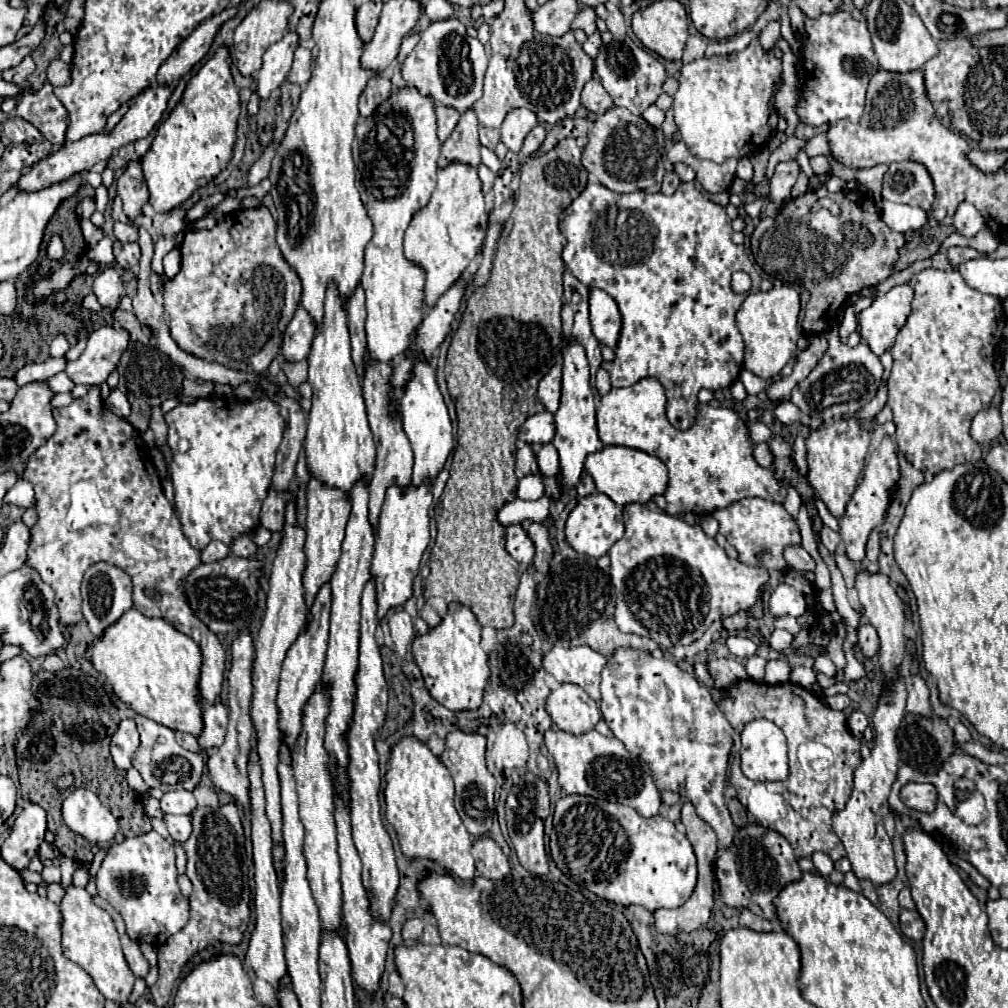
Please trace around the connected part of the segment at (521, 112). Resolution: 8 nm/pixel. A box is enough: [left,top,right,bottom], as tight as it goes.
[501,109,537,153]

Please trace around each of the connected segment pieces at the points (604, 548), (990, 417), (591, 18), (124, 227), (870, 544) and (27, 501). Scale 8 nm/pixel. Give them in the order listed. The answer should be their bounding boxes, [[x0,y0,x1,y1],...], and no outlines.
[[565,493,625,557],[971,405,1001,443],[571,7,597,33],[113,221,137,243],[865,530,880,571],[3,479,35,507]]

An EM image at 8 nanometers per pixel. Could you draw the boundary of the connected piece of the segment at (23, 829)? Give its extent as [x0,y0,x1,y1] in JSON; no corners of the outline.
[1,803,45,871]

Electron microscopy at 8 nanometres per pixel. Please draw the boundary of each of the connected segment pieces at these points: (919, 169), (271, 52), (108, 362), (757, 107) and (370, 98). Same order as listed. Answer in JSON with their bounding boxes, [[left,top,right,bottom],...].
[[883,161,935,211],[255,33,299,101],[65,327,129,385],[673,39,781,163],[359,77,393,117]]

